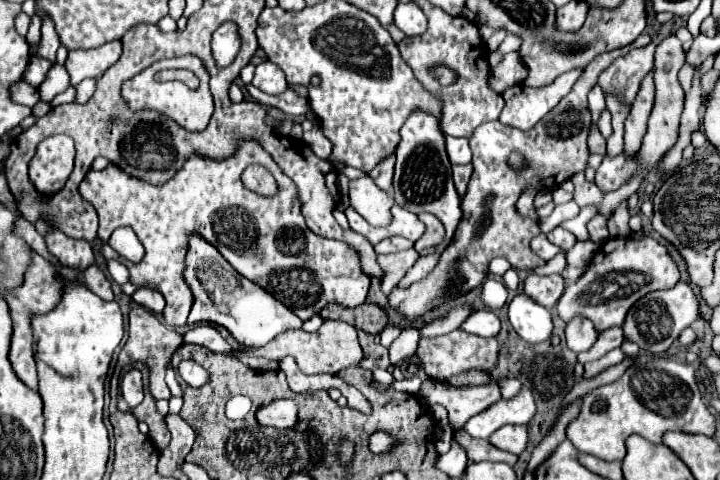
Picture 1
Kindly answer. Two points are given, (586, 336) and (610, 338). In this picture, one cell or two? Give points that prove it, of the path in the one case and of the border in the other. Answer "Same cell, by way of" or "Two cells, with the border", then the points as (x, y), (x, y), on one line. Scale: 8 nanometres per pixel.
Two cells, with the border (577, 354), (591, 349), (591, 347), (593, 347), (593, 345), (595, 344), (595, 341), (597, 341), (597, 339), (599, 338), (600, 332)

